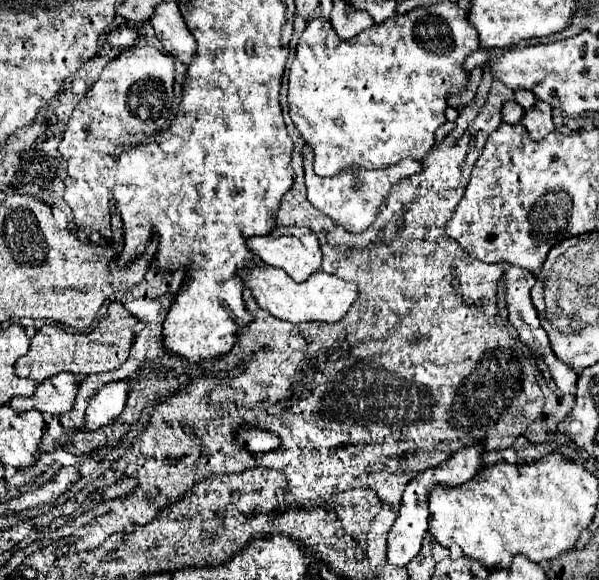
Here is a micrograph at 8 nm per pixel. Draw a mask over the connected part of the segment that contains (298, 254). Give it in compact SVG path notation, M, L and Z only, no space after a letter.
M277 226L273 230L273 234L267 234L267 236L253 236L251 240L247 240L249 248L253 250L253 254L257 254L267 266L275 266L275 268L281 268L285 270L295 282L305 282L313 272L317 272L321 268L321 246L319 246L319 240L317 236L301 226L301 228L285 228L285 226Z

